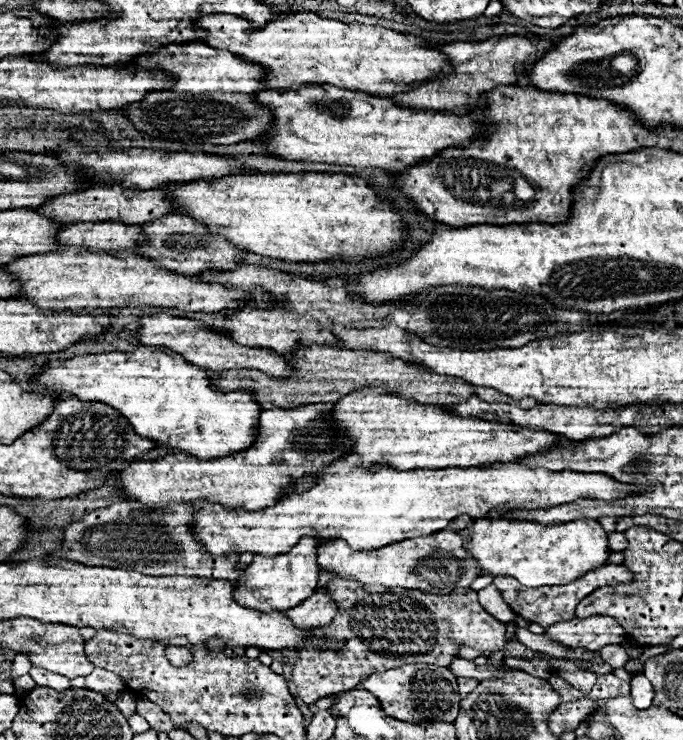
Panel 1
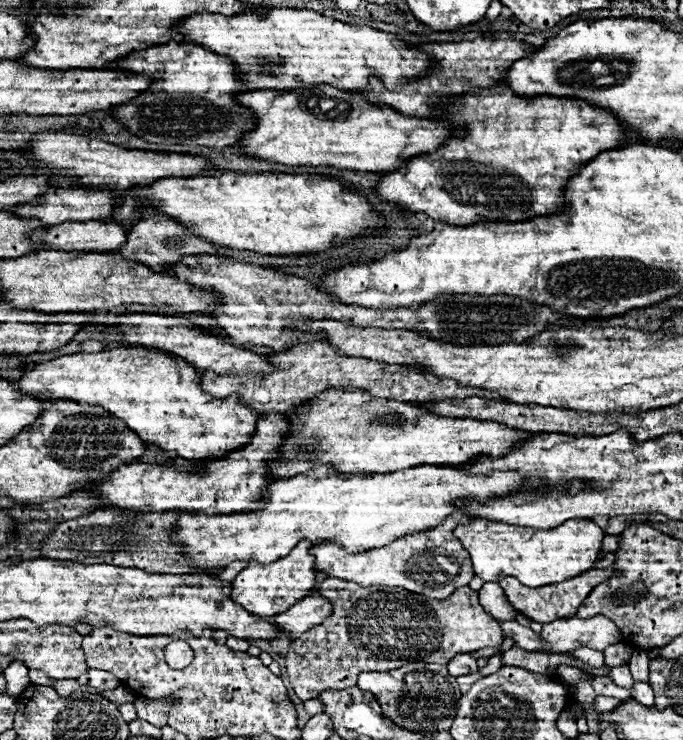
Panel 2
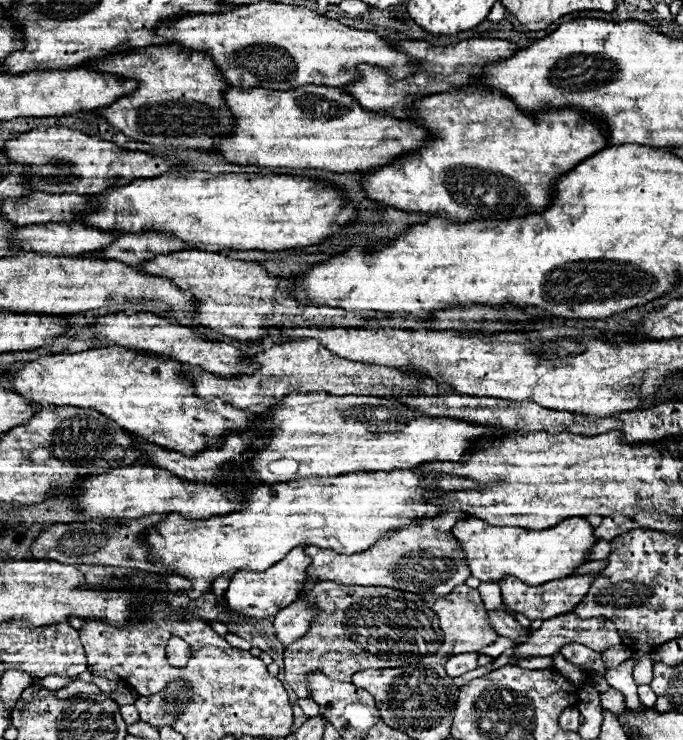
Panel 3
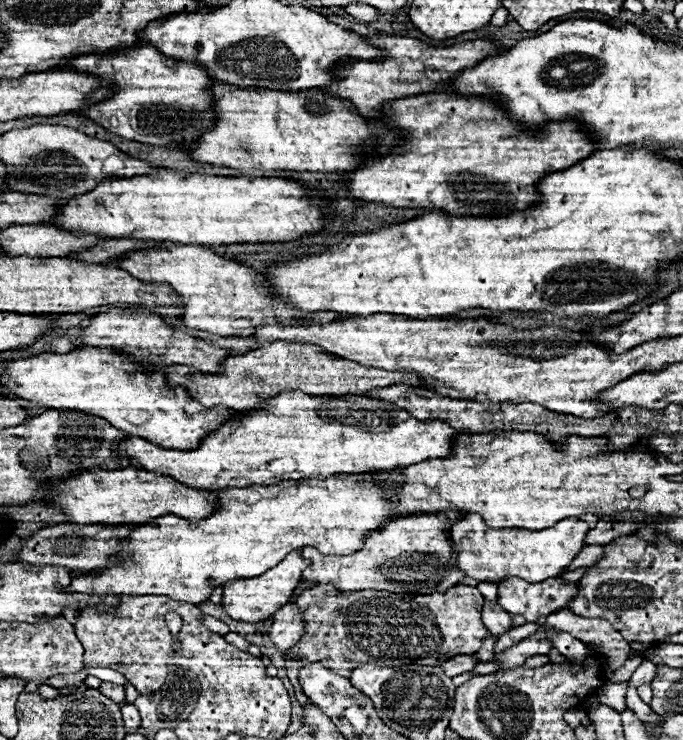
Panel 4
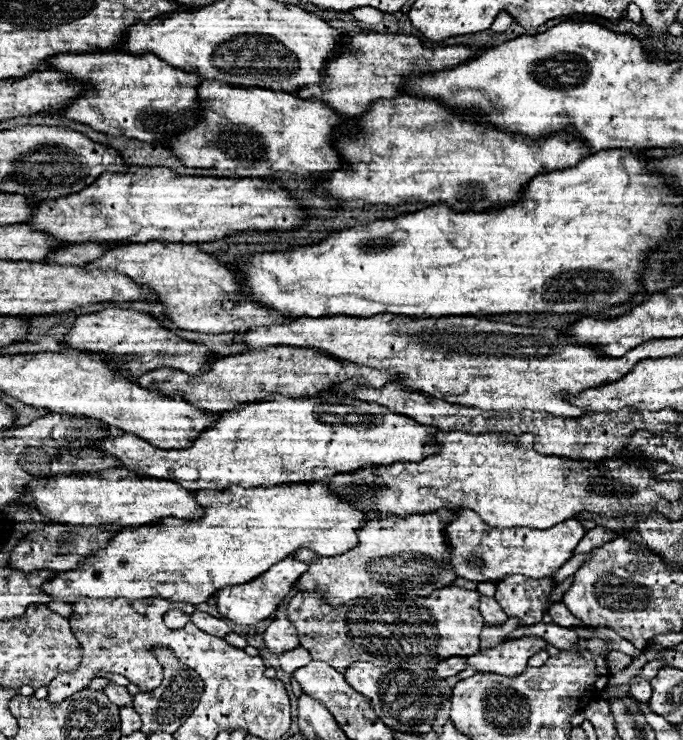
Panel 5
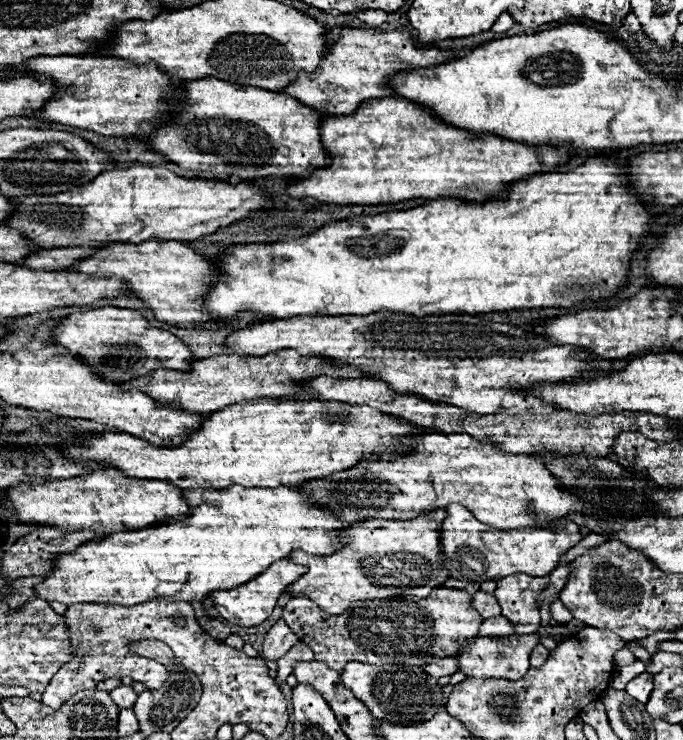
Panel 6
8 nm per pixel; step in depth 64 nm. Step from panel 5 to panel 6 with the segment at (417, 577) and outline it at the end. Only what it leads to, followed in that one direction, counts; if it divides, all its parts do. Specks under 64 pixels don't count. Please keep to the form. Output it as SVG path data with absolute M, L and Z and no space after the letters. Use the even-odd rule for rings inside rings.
M432 510L412 520L364 520L346 530L350 542L330 556L314 556L302 550L294 550L290 554L290 560L308 566L308 572L300 576L294 584L290 584L288 592L292 596L300 594L314 600L326 614L332 616L340 616L348 608L348 604L356 600L374 600L374 598L390 598L390 596L426 598L434 588L442 586L450 578L448 570L442 568L444 554L438 544L440 542L438 528L442 526L444 518L446 518L446 510Z

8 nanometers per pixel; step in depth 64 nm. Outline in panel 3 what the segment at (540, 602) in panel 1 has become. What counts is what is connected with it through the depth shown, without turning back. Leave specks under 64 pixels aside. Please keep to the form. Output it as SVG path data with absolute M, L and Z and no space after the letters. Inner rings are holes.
M588 572L586 576L568 576L568 578L554 580L554 582L542 584L542 586L526 586L518 578L508 576L508 578L500 580L502 600L510 610L524 614L528 620L550 620L554 616L572 612L574 604L578 604L578 600L582 600L582 596L586 596L586 590L590 588L590 584L596 578L598 578L598 572Z

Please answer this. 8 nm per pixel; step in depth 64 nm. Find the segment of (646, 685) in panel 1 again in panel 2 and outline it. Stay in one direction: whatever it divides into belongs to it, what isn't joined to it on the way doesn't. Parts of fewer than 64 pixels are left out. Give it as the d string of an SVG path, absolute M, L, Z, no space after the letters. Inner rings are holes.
M634 682L634 686L632 686L632 698L638 704L646 706L646 708L654 706L654 692L652 692L648 682Z

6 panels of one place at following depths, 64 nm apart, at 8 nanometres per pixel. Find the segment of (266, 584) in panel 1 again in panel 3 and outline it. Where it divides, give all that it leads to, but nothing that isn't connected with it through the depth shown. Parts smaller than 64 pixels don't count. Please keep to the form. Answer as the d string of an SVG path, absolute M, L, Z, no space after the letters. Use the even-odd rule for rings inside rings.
M298 546L294 548L284 560L280 560L278 564L274 564L274 568L268 568L264 572L238 572L232 576L230 586L226 590L226 600L230 610L248 616L248 618L256 618L256 620L264 620L270 618L274 614L278 614L282 608L286 608L290 602L294 602L302 588L308 584L308 576L306 576L306 568L312 564L310 556L304 554L306 546Z

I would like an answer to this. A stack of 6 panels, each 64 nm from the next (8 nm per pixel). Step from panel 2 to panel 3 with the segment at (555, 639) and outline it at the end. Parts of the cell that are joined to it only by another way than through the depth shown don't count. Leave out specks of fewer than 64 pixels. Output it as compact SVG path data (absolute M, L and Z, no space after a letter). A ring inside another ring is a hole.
M562 614L562 616L554 616L550 620L546 620L538 630L532 632L530 640L526 644L516 646L516 656L518 658L526 658L526 656L554 656L560 652L560 648L564 648L566 644L584 644L596 652L604 652L612 646L622 644L622 638L618 634L618 630L614 628L614 624L606 618L578 618L576 614Z

